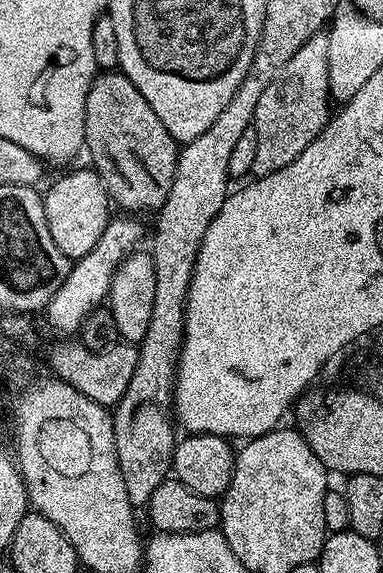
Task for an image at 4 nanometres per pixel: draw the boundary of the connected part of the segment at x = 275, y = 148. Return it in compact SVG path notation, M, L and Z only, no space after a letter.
M321 31L306 39L306 43L302 43L302 47L294 51L290 63L286 63L286 67L278 71L278 79L274 79L274 83L270 83L270 87L266 87L266 92L258 99L258 107L254 110L252 120L252 130L256 132L258 147L254 150L254 167L251 176L258 178L274 175L274 171L282 171L286 163L294 163L294 159L298 159L298 155L302 155L302 151L306 151L306 147L310 147L310 143L314 143L316 136L328 126L330 116L328 105L330 106L328 35L327 32Z

